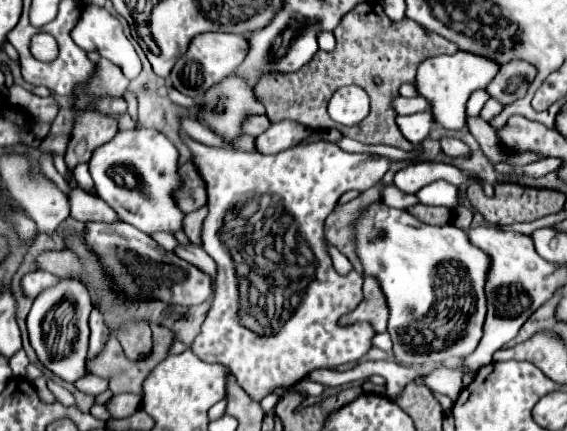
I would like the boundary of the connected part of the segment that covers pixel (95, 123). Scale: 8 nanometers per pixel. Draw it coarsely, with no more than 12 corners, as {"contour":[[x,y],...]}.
{"contour":[[78,113],[68,145],[70,169],[118,133],[118,121]]}

